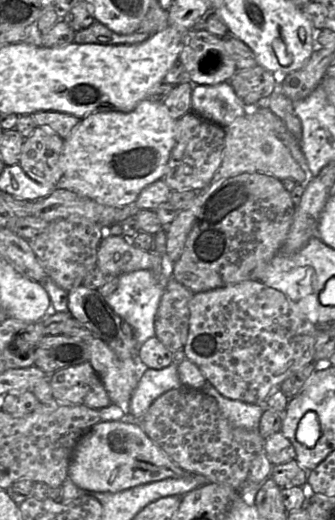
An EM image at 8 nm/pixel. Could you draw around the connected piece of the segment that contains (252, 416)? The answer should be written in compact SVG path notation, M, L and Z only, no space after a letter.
M207 381L202 390L216 399L221 412L232 425L248 430L258 430L261 416L265 410L264 406L228 399Z

